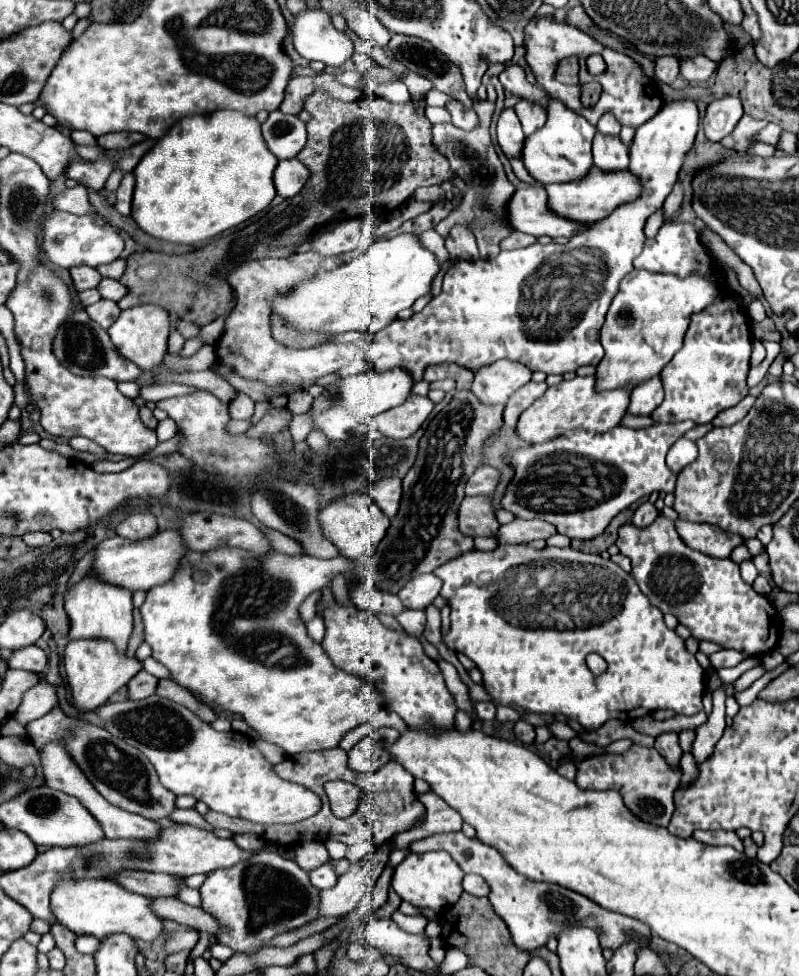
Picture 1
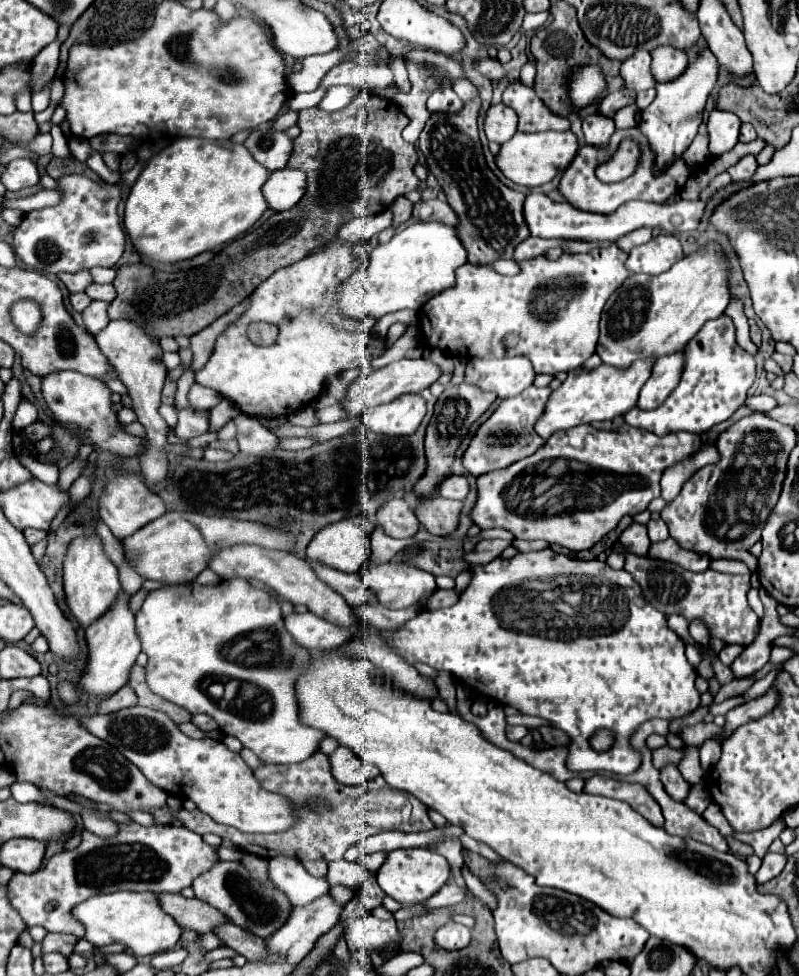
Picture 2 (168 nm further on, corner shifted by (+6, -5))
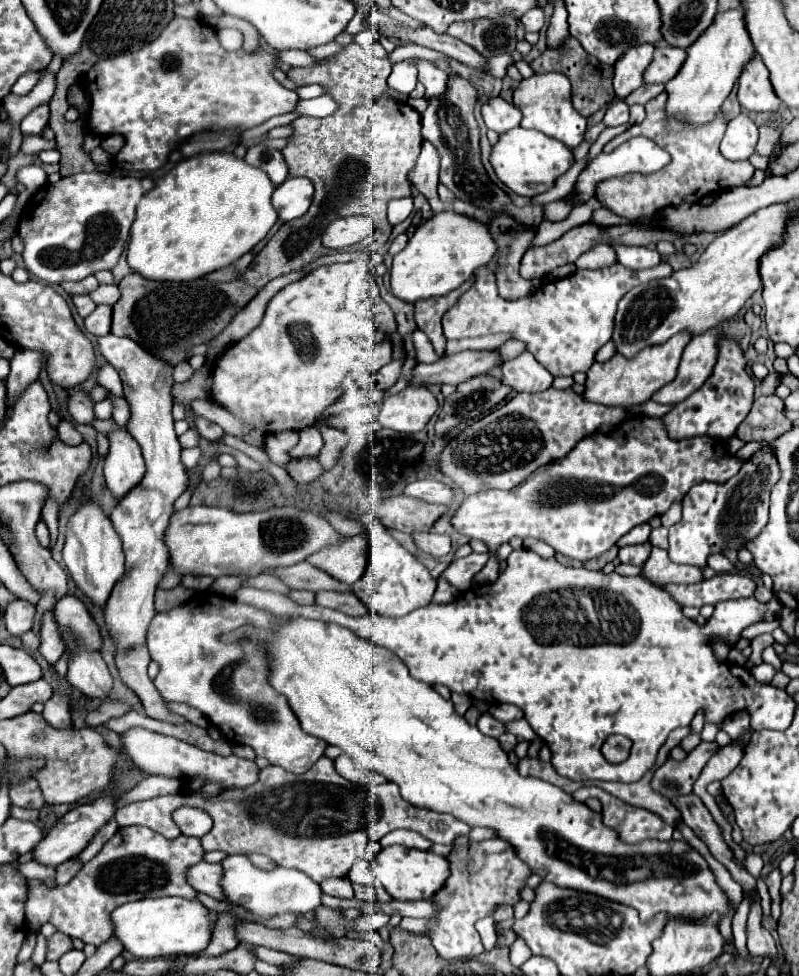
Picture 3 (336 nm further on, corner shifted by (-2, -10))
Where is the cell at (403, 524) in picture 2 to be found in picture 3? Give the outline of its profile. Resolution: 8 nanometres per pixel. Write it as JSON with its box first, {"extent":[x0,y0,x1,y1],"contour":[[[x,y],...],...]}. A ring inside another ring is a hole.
{"extent":[412,532,452,558],"contour":[[[416,532],[412,534],[416,546],[424,552],[424,554],[430,554],[434,558],[442,558],[446,554],[452,552],[452,542],[448,536],[440,536],[440,534],[430,534],[430,532]]]}

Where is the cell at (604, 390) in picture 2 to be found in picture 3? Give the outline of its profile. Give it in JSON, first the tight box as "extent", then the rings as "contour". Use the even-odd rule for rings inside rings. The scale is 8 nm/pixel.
{"extent":[584,330,692,408],"contour":[[[682,330],[664,344],[654,344],[654,346],[642,348],[632,358],[626,358],[616,352],[608,362],[594,362],[592,368],[586,372],[588,378],[586,378],[584,398],[590,402],[596,402],[596,404],[622,406],[622,408],[630,408],[630,406],[650,400],[656,390],[660,390],[662,386],[666,386],[670,380],[676,378],[682,352],[690,340],[692,340],[692,334]]]}

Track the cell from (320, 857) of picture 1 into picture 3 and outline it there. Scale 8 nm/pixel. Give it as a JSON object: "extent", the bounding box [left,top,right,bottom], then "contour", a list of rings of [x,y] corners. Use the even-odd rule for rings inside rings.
{"extent":[320,878,354,900],"contour":[[[348,878],[324,880],[320,886],[322,886],[322,892],[324,894],[336,896],[336,898],[346,898],[346,900],[352,900],[354,898],[354,890],[352,890],[352,884],[350,884]]]}

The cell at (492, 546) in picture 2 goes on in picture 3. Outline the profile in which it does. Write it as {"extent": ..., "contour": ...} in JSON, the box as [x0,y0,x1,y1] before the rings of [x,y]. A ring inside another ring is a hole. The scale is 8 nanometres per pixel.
{"extent":[440,552,486,592],"contour":[[[472,552],[466,558],[450,562],[450,566],[440,574],[450,586],[454,586],[458,592],[466,592],[472,584],[472,578],[476,572],[480,572],[486,564],[486,554],[476,554]]]}

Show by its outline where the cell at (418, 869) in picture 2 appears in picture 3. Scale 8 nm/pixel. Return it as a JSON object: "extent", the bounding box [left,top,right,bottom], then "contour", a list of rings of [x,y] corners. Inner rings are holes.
{"extent":[370,844,450,900],"contour":[[[400,844],[382,848],[374,860],[370,860],[370,870],[376,876],[376,880],[386,888],[386,892],[396,900],[428,900],[438,892],[442,886],[442,880],[450,874],[446,868],[446,858],[438,856],[430,850],[416,850],[406,848]]]}

